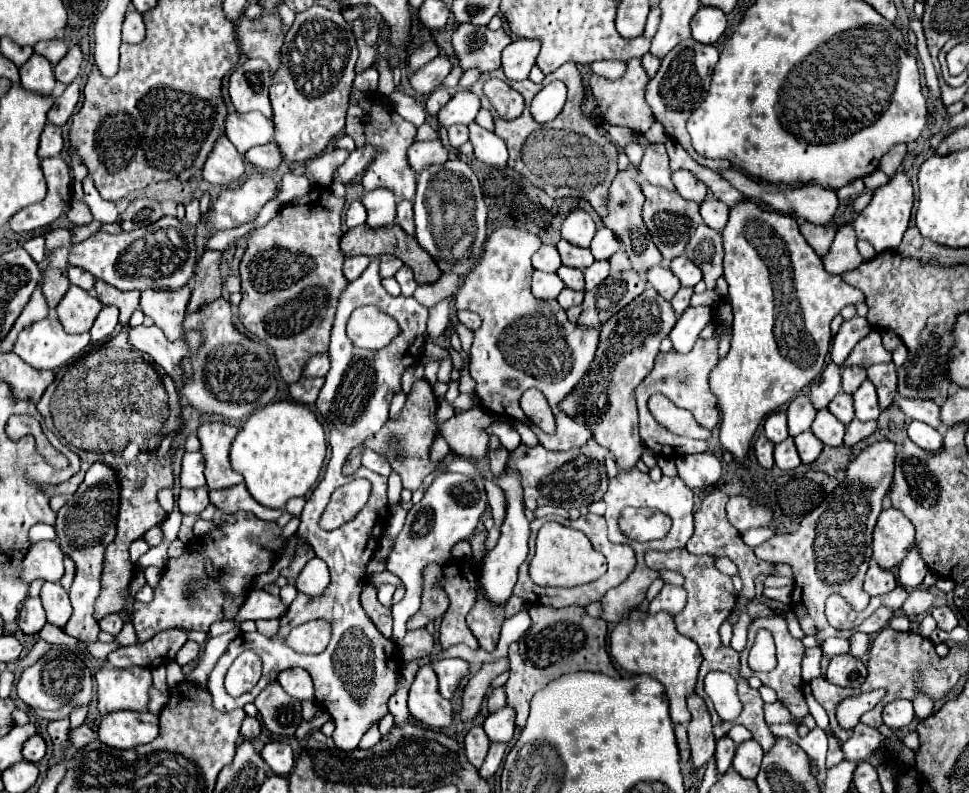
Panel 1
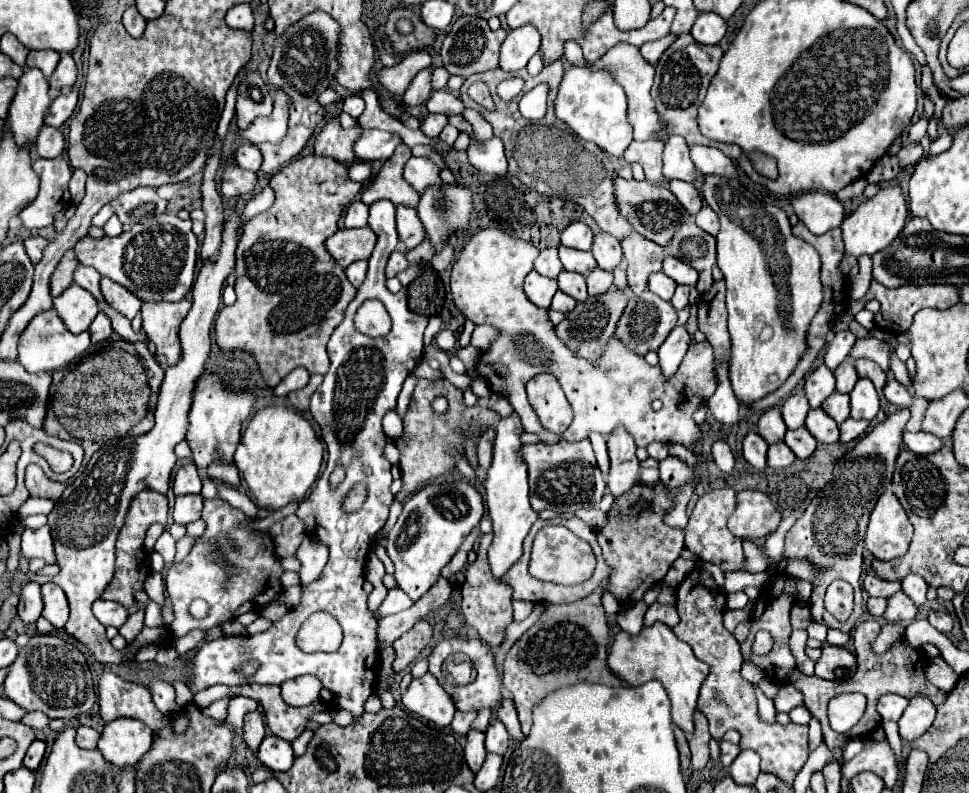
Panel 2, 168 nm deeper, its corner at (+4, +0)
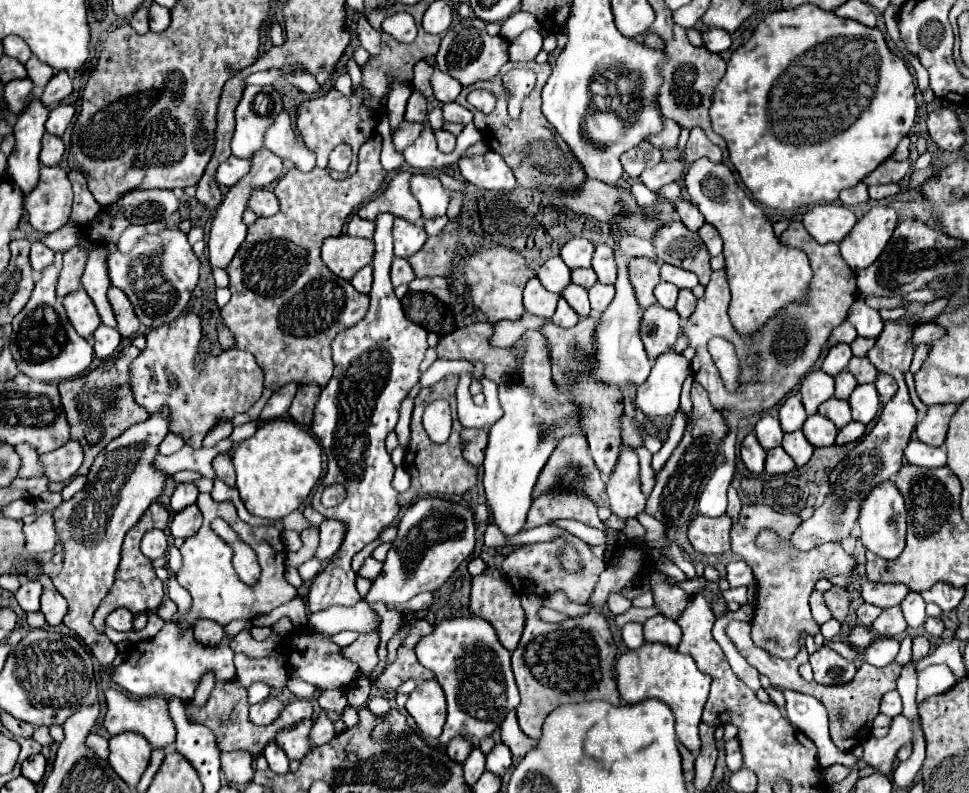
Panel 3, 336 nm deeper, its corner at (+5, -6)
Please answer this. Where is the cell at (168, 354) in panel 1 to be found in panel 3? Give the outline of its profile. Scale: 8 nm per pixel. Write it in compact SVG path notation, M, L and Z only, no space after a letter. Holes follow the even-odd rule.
M96 249L88 255L88 263L86 263L86 271L82 275L82 287L86 289L86 293L90 295L90 299L94 301L102 323L114 327L116 319L112 313L112 307L108 303L106 291L110 289L112 281L108 279L108 267L106 267L106 259L108 259L108 249Z

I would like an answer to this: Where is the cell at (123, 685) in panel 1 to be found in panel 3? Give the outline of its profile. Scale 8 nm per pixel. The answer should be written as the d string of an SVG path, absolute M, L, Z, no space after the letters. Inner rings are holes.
M108 689L106 691L106 703L108 703L108 713L104 717L104 727L110 735L120 735L126 731L140 733L146 737L146 741L154 749L164 749L170 747L176 741L176 727L172 727L172 717L168 715L168 701L164 697L130 697L122 691Z

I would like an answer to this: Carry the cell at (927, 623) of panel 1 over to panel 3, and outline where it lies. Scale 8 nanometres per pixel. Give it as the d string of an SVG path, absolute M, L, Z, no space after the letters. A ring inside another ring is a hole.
M904 637L904 639L902 639L896 661L898 661L900 665L906 665L906 663L912 661L912 637Z

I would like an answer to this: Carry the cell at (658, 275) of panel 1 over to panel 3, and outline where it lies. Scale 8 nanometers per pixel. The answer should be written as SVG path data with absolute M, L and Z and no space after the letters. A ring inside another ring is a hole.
M660 281L658 287L654 289L654 295L658 299L658 303L666 309L674 309L676 305L676 299L678 299L678 287L672 285L672 283L666 283L666 281Z

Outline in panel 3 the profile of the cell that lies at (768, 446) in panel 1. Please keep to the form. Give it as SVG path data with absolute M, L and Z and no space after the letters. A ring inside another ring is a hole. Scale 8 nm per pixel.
M752 433L746 435L746 439L742 441L740 453L742 453L742 461L744 461L744 465L748 467L748 471L752 471L754 475L758 475L758 473L764 471L766 451L760 447L758 439L756 439Z

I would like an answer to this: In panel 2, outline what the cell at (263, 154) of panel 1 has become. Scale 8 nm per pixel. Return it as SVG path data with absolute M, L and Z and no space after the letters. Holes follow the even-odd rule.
M241 145L235 151L235 161L237 161L237 165L241 165L241 169L259 171L259 167L261 167L261 151L255 145Z

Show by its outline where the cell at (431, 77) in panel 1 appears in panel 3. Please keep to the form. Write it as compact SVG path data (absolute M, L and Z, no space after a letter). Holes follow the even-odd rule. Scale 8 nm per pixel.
M414 91L414 93L410 95L410 99L408 99L406 121L410 121L410 123L420 123L420 121L426 119L426 115L428 115L428 111L426 111L426 99L424 99L418 91Z

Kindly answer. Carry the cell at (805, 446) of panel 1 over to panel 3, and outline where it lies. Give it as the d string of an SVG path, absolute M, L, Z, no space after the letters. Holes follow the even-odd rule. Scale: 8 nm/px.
M802 431L786 433L784 441L782 441L782 447L794 459L794 463L798 467L802 467L804 463L808 463L808 459L812 457L812 451L814 451L814 447L808 443L808 439L804 439Z

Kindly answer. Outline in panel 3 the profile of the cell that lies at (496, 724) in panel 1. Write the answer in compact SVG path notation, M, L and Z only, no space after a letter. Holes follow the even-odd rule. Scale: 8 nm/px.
M496 743L494 749L486 757L486 771L502 777L508 771L510 765L512 765L512 753L510 753L510 749L504 743Z

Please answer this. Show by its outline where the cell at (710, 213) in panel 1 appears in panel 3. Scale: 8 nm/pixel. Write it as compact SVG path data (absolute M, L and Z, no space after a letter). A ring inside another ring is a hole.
M704 223L704 227L698 231L698 235L702 237L702 241L712 257L722 253L722 239L720 239L720 233L716 231L716 227L712 227L710 223Z

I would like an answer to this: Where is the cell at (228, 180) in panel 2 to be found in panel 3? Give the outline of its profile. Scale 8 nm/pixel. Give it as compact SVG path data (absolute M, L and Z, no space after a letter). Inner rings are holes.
M256 189L248 201L248 207L258 215L258 217L270 217L280 209L280 203L270 189Z

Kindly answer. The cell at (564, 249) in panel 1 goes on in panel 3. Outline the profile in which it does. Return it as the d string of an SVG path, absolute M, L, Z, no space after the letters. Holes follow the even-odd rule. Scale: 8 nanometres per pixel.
M574 269L572 271L572 283L584 287L584 289L590 289L594 283L598 281L594 269Z

